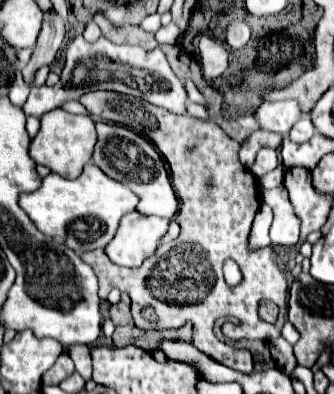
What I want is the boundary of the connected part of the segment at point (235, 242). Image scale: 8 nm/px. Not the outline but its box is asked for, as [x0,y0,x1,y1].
[81,92,287,374]

